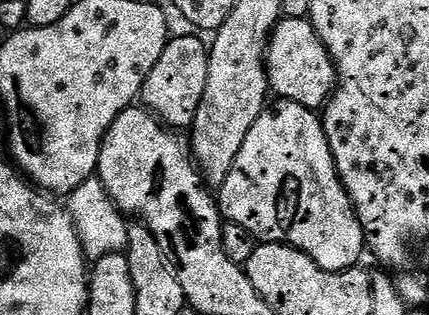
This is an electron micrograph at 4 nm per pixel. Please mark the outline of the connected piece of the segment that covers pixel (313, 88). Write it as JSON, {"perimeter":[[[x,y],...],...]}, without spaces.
{"perimeter":[[[309,19],[278,21],[274,32],[270,36],[270,46],[266,49],[266,73],[270,79],[270,86],[275,97],[300,102],[305,108],[321,109],[326,101],[334,94],[338,86],[338,71],[334,69],[334,60],[328,54],[324,42],[310,25]]]}

